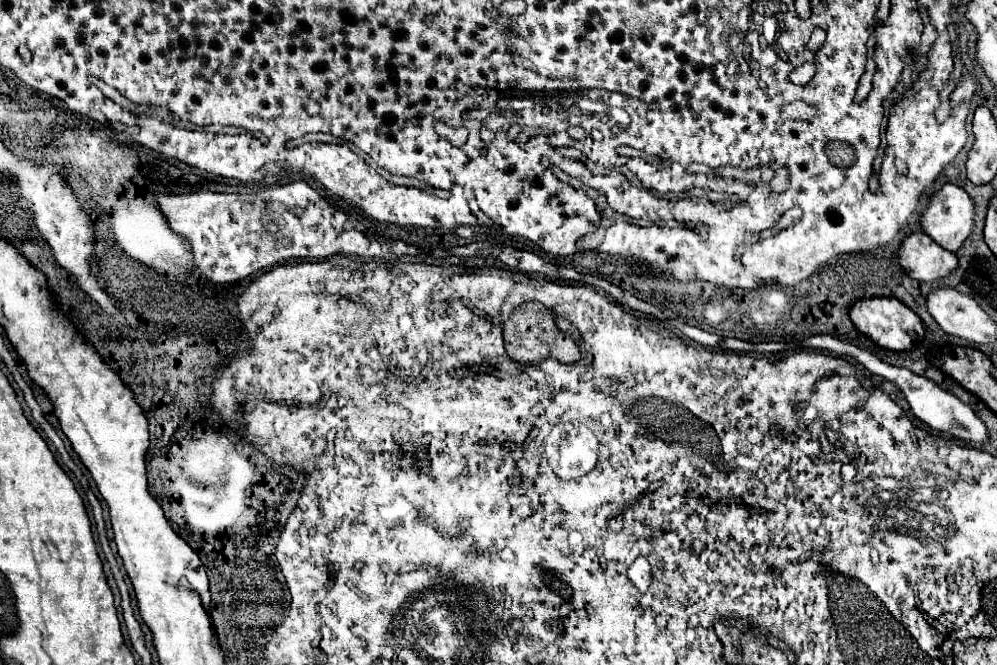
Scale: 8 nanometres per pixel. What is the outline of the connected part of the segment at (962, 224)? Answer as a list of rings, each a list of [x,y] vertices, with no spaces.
[[[948,182],[930,196],[920,226],[936,244],[956,252],[972,232],[974,204],[960,186]]]

